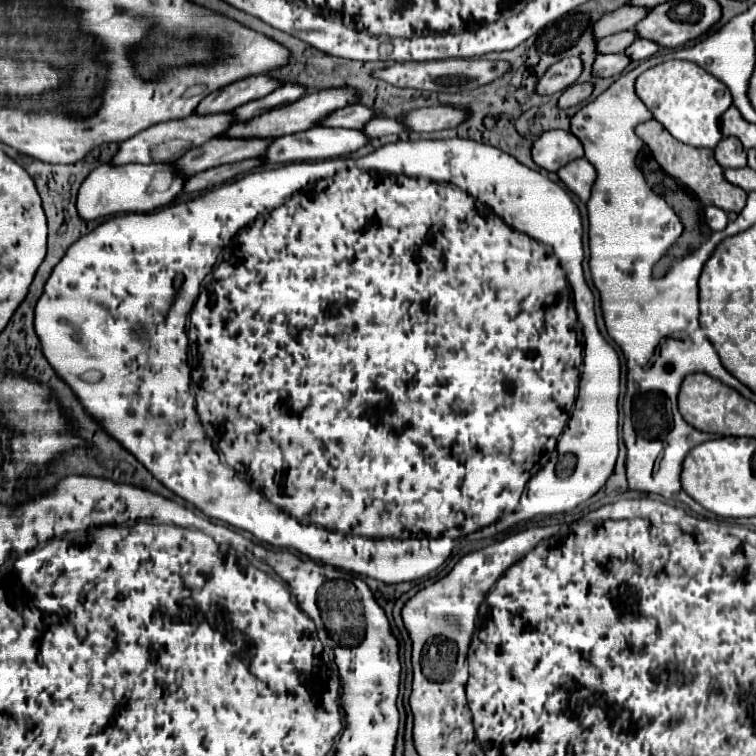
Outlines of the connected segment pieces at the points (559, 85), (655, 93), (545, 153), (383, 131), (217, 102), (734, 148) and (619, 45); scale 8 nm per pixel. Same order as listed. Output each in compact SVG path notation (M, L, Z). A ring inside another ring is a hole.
M566 57L558 63L554 63L546 75L538 83L538 93L542 95L552 95L558 91L564 91L570 87L582 73L582 59L578 57Z
M674 59L644 71L636 79L636 95L652 111L654 119L660 121L678 141L692 147L712 149L722 139L720 117L732 105L732 95L724 83L696 63Z
M552 129L542 133L532 147L534 163L548 171L558 171L568 161L580 157L584 157L580 139L570 131L562 131L562 129Z
M376 117L374 121L370 121L364 127L364 133L370 139L382 137L382 135L390 135L390 133L408 133L408 129L398 121L398 119L388 119L388 117Z
M254 75L254 77L246 77L240 81L234 81L218 91L212 91L206 99L202 99L202 103L196 107L196 113L200 115L208 115L208 113L222 113L222 111L232 111L248 101L260 99L268 93L272 93L274 89L278 89L282 85L280 79L270 77L270 75Z
M724 137L716 149L716 161L720 163L720 167L724 169L738 169L738 167L746 167L746 151L742 147L742 143L736 137Z
M622 31L610 37L604 37L602 41L598 41L598 53L622 53L632 45L636 37L638 37L636 31Z

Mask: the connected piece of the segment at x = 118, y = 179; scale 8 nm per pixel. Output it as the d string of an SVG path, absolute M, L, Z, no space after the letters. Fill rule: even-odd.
M128 163L128 165L100 165L96 167L82 183L80 191L78 191L78 213L82 219L90 221L90 219L98 219L98 217L106 217L106 215L114 215L114 213L146 213L146 211L154 211L158 207L164 207L168 203L172 203L176 197L182 195L184 191L184 183L186 183L186 175L178 173L178 169L174 169L174 163L164 163L172 173L172 185L168 191L164 193L154 193L150 191L150 179L154 175L154 171L160 169L160 165L140 165L140 163Z

